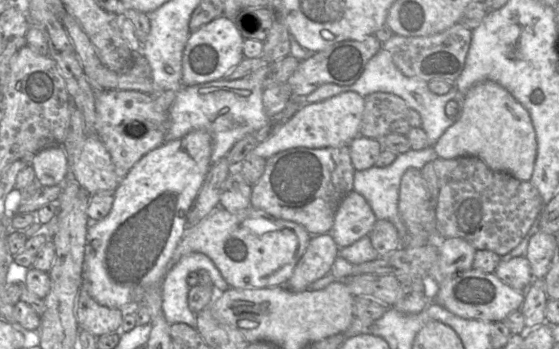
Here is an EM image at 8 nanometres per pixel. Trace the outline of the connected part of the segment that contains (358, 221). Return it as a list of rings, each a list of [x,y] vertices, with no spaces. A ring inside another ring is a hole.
[[[352,190],[340,203],[329,232],[339,248],[349,246],[373,229],[377,218],[367,202],[358,192]]]

